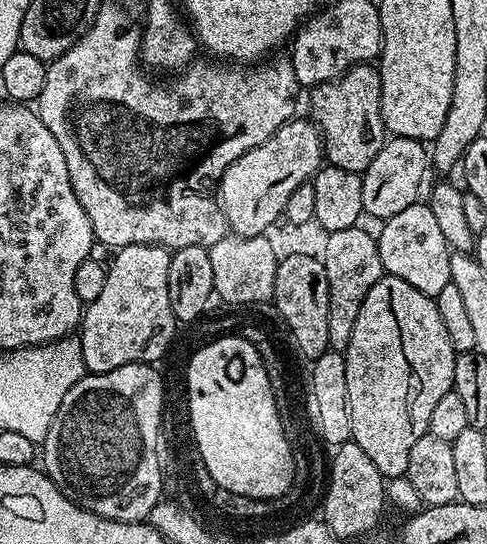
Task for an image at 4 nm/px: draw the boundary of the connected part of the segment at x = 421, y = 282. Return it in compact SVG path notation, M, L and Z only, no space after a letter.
M419 203L404 207L404 211L385 218L381 222L382 230L377 230L378 250L383 274L404 279L424 295L437 298L444 287L448 287L452 267L450 266L451 248L445 241L439 223L432 215L429 204Z

